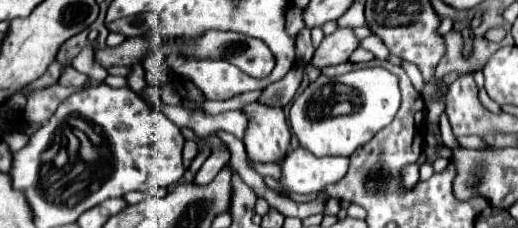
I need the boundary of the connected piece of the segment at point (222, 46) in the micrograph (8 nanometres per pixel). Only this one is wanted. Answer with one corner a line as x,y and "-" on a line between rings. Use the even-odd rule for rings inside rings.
207,31
197,41
183,43
181,51
197,57
203,55
209,59
225,59
237,65
243,73
259,79
267,77
275,65
267,45
261,45
259,39
249,39
239,33

